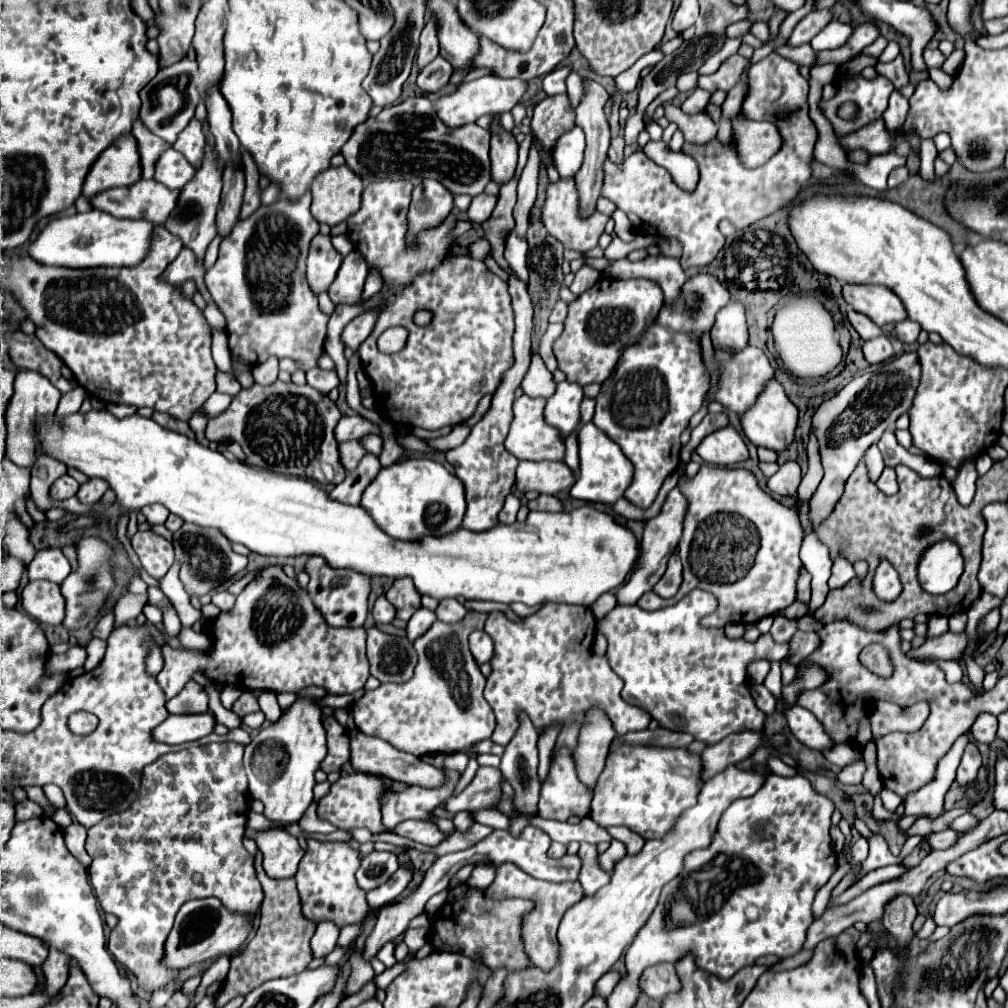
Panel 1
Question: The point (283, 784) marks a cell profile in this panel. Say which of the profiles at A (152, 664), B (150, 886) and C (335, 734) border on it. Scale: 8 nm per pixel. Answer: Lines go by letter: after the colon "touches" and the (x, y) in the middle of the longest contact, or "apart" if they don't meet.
A: apart
B: touches (246, 773)
C: touches (326, 743)

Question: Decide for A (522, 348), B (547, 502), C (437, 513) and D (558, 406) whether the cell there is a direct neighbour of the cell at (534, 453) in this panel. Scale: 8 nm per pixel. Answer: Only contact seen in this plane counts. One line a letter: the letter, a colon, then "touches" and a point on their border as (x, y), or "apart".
A: touches (508, 432)
B: apart
C: apart
D: touches (548, 422)

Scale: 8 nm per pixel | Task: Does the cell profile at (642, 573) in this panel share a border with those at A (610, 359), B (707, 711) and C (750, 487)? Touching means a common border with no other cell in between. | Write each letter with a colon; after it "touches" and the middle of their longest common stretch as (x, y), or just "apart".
A: apart
B: touches (626, 604)
C: touches (684, 512)

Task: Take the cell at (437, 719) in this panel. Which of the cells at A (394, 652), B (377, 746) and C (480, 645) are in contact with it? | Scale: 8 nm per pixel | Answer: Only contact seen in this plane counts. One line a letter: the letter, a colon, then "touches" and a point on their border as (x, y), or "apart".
A: touches (413, 671)
B: touches (387, 741)
C: touches (468, 645)

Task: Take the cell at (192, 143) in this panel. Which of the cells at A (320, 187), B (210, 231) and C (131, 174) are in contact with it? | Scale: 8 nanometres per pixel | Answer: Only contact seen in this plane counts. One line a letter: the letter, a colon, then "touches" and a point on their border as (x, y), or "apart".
A: apart
B: touches (203, 157)
C: apart

